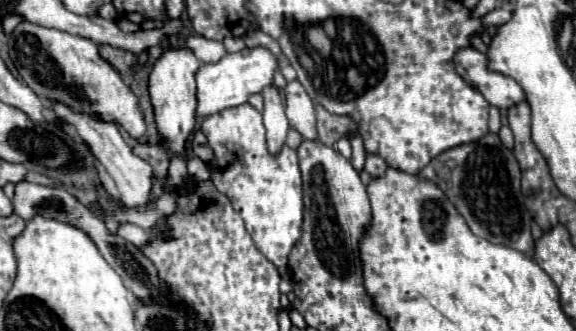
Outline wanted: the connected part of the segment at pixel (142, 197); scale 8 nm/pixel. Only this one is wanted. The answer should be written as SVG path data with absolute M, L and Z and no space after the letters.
M51 101L51 107L53 107L53 111L57 113L57 117L61 121L75 127L77 135L89 145L93 155L101 161L101 165L113 177L113 181L117 183L117 189L121 193L123 203L129 209L147 209L149 207L149 189L151 189L151 165L147 165L147 161L143 161L143 159L139 159L137 155L131 153L131 147L123 141L117 125L109 123L109 121L103 121L95 113L75 111L75 109L71 109L69 105L65 105L61 101Z

